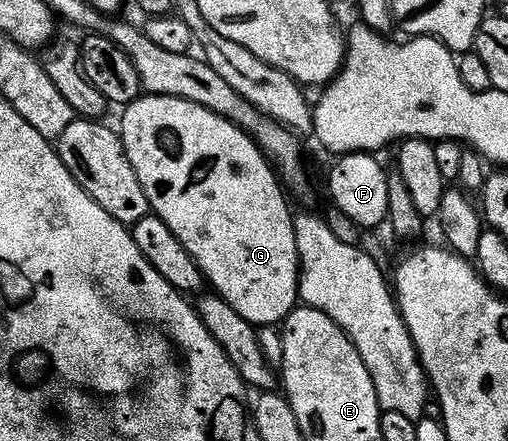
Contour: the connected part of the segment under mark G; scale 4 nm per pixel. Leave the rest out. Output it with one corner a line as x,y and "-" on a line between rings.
142,93
134,102
130,102
128,106
124,107
120,114
121,143
127,152
127,160
131,160
131,168
135,168
135,176
139,176
139,184
143,184
143,192
147,192
150,211
157,214
159,220
163,220
163,224
167,224
167,228
171,228
171,232
175,232
175,236
179,236
179,244
183,244
183,248
187,248
187,252
191,252
195,264
199,264
199,268
205,273
206,283
223,300
227,300
227,304
231,304
231,308
235,308
235,312
239,312
239,316
243,316
243,320
253,323
256,327
280,323
299,302
297,292
299,259
293,231
294,211
289,210
289,202
285,199
284,192
281,191
282,183
279,181
279,175
269,159
265,157
260,146
231,120
179,96

